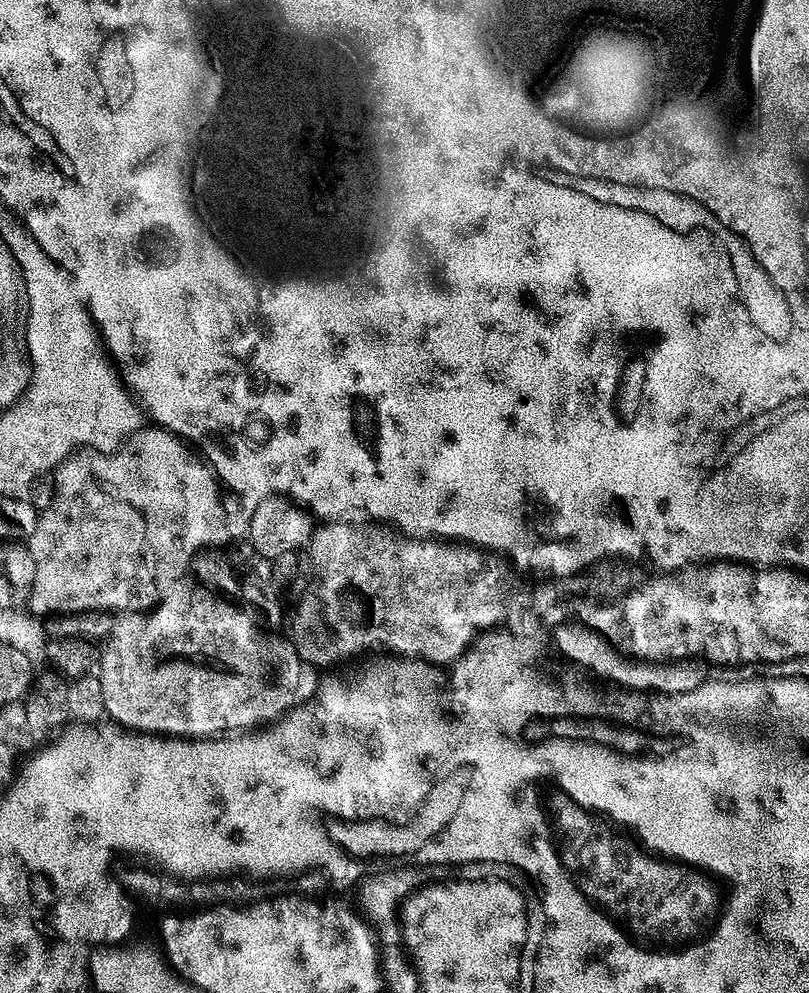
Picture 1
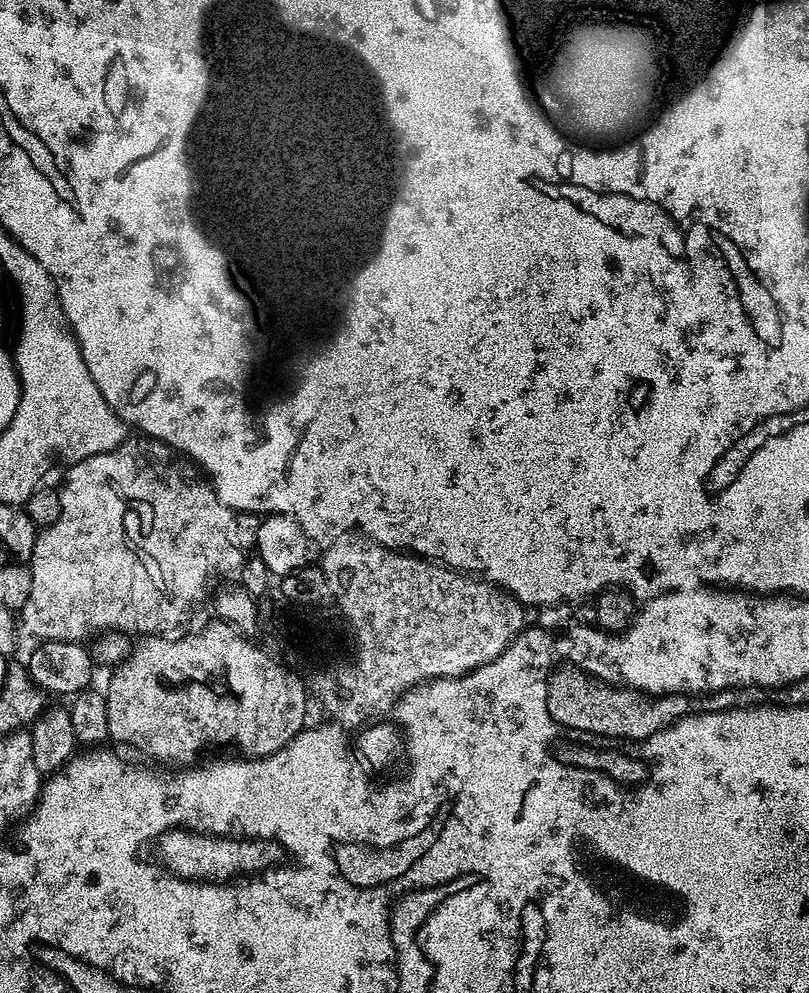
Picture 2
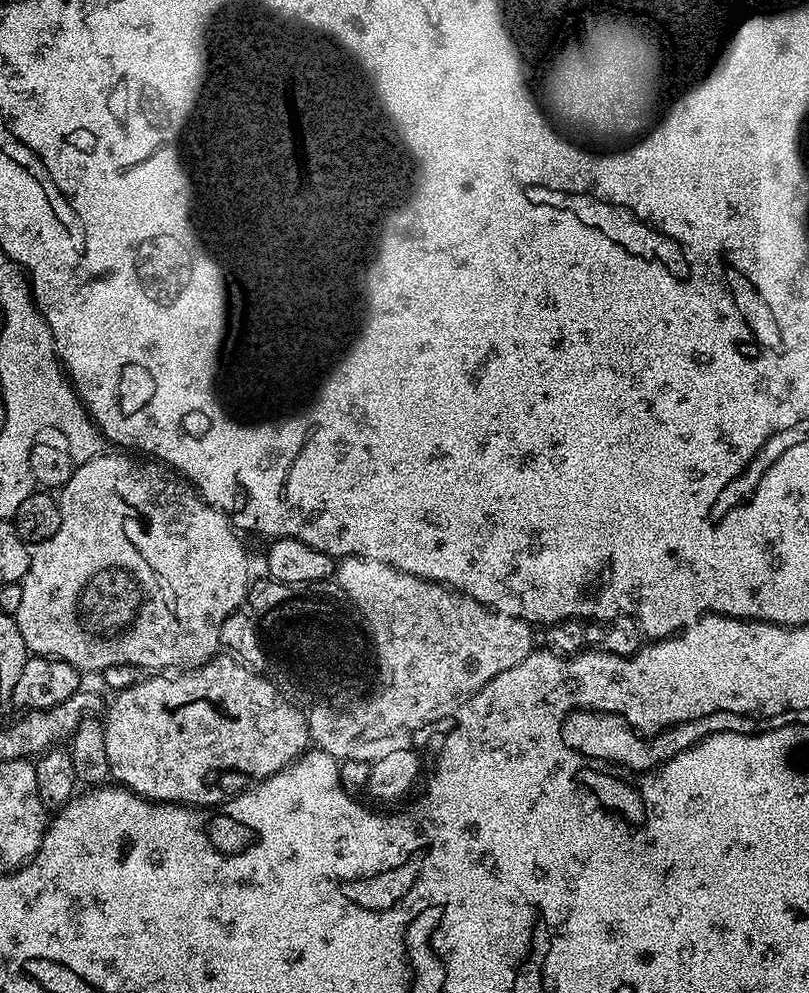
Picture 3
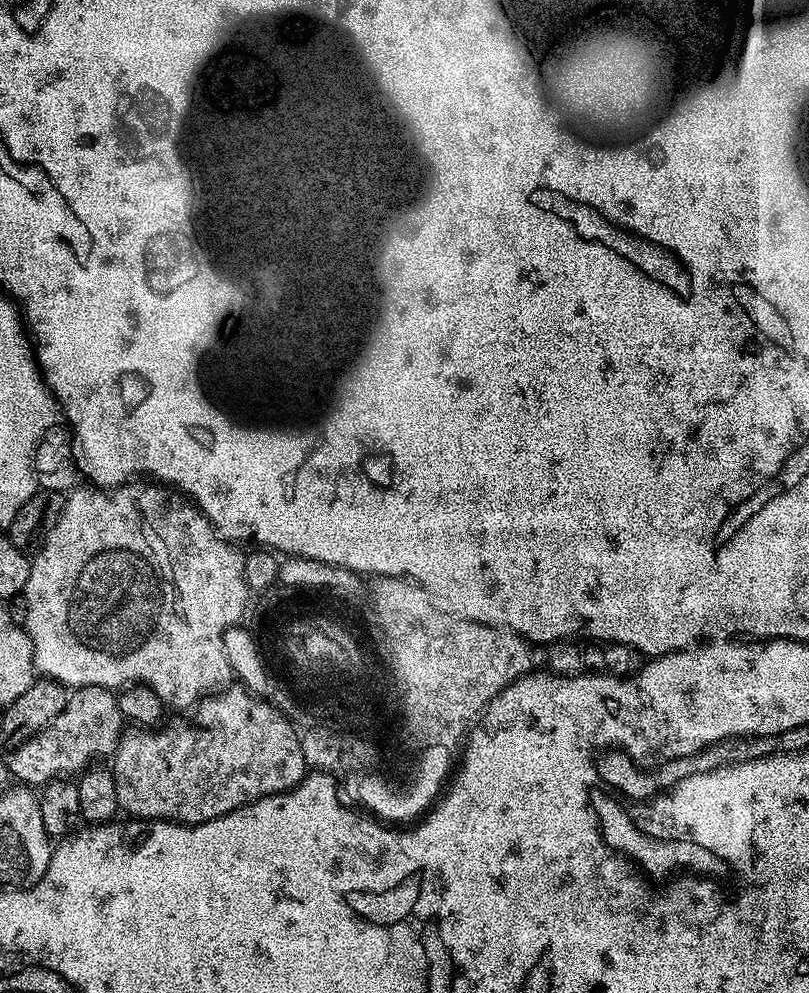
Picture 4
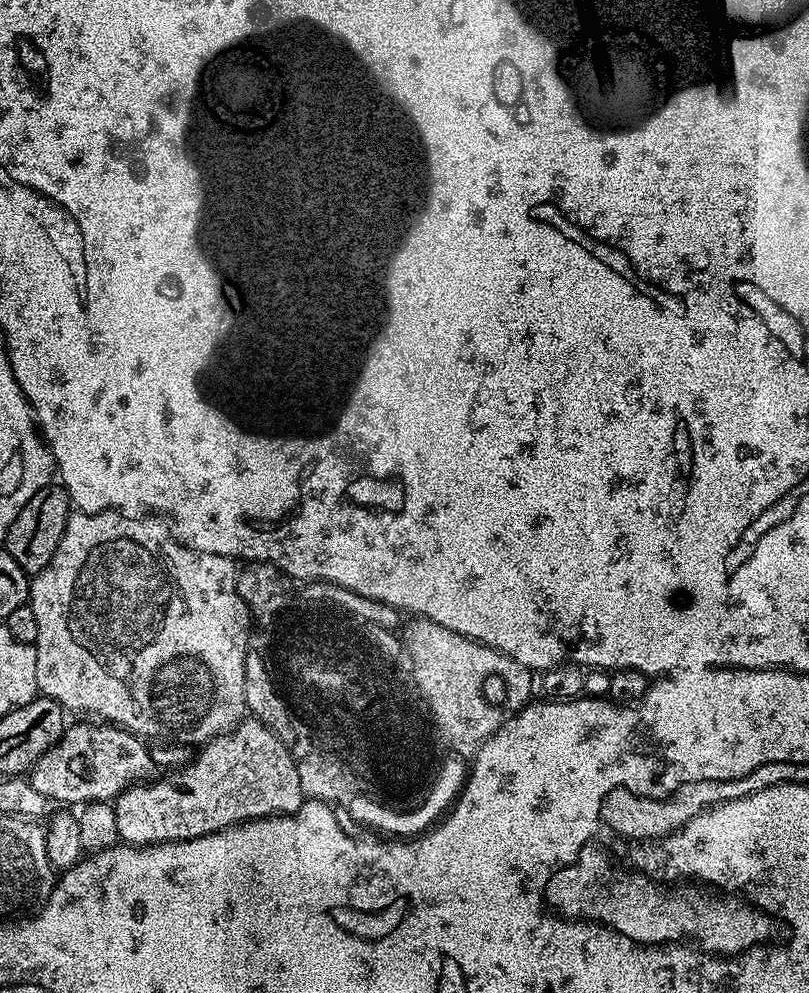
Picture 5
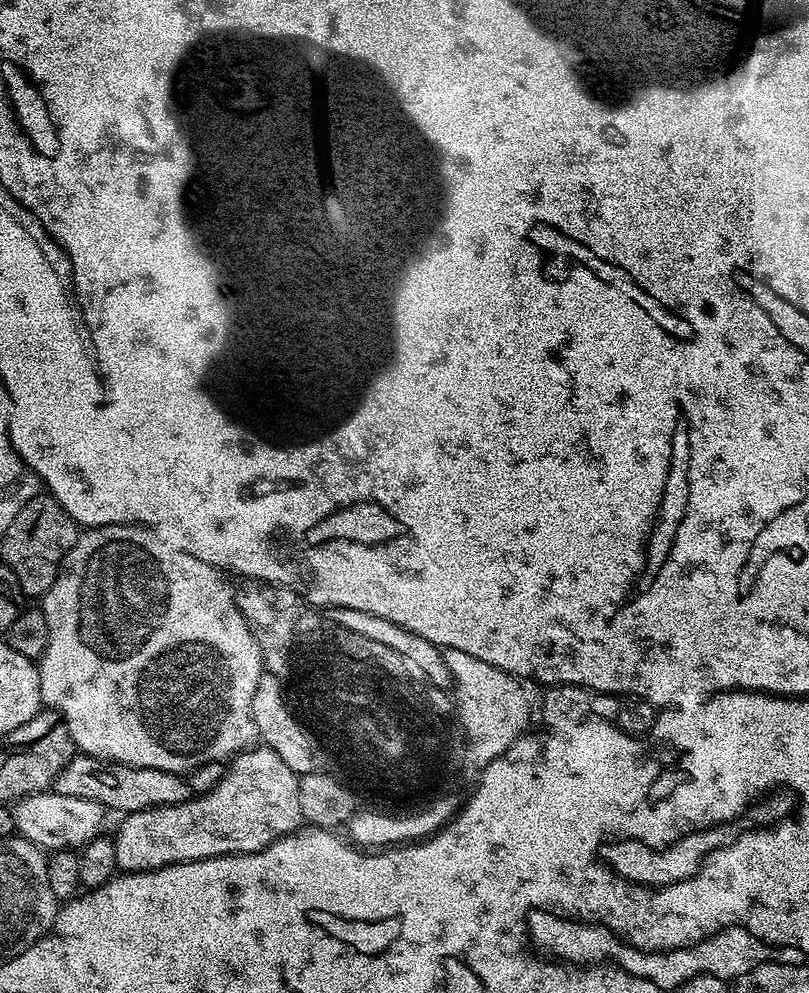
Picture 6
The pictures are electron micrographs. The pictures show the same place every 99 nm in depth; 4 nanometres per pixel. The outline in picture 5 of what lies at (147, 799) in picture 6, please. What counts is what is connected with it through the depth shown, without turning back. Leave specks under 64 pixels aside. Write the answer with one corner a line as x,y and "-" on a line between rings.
69,723
60,740
34,762
30,779
38,794
55,803
57,800
60,806
83,806
115,801
133,784
157,779
156,760
148,753
149,745
141,737
116,724
84,723
88,724

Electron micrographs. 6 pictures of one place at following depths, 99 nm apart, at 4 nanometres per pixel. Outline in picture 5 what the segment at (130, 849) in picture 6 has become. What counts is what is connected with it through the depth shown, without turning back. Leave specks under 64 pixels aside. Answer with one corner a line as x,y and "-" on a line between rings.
245,718
231,732
223,732
222,735
209,740
197,752
200,753
193,758
192,765
189,768
184,768
181,772
172,772
169,776
161,775
151,782
133,784
121,796
116,797
114,801
116,821
118,822
118,834
123,843
139,846
141,844
165,844
175,840
193,840
194,838
202,838
206,834
221,832
223,828
229,828
235,824
244,824
247,820
260,820
263,816
289,816
290,813
297,812
304,805
306,797
299,788
298,770
296,769
297,760
292,756
289,745
281,740
279,736
276,736
261,721

